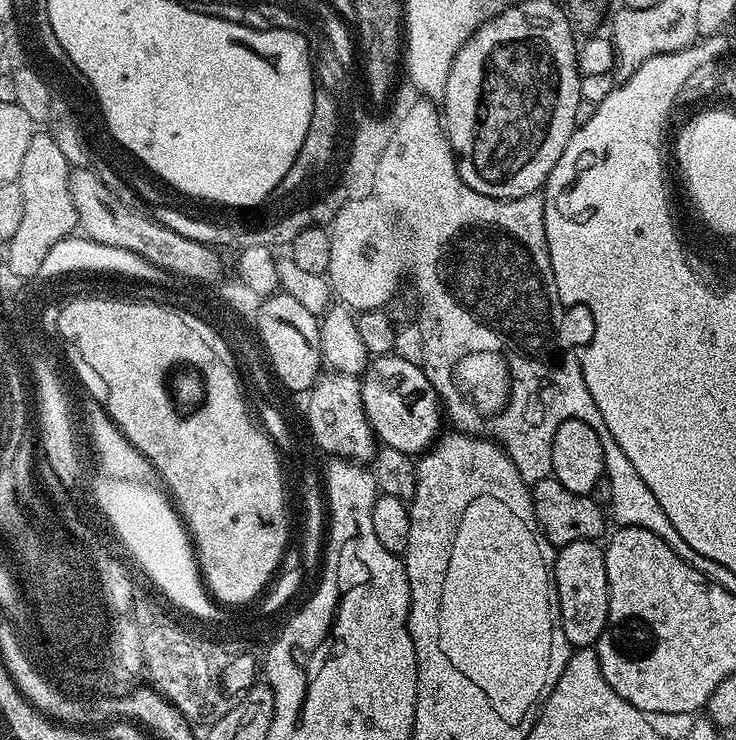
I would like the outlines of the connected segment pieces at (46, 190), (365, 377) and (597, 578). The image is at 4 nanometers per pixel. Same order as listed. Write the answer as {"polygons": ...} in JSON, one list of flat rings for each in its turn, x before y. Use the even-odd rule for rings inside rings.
{"polygons":[[[32,135,26,158,22,158,18,181,22,190,22,222,19,223,18,230,14,230,12,237,6,241,8,268,16,275,13,277,21,281,37,273,42,258,46,258,46,254,56,242,62,242,77,231,76,211,68,185,69,171,70,165,66,162,62,150,58,150,55,135]],[[372,356,359,377,362,406,376,439,383,447,402,450,402,454,419,457,441,435,442,401,423,367,404,356]],[[579,540,563,545,550,564,550,575,560,607,562,634,573,649,590,648,604,632,608,621,608,579,604,548,594,540]]]}

